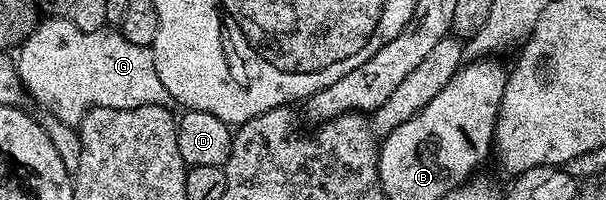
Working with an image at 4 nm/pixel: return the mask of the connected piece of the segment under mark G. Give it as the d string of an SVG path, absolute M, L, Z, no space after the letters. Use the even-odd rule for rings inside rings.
M70 16L43 17L33 32L17 47L16 65L25 93L29 96L31 94L36 101L43 102L54 113L52 115L57 121L70 127L77 127L82 117L95 106L131 110L141 106L160 106L168 98L164 84L160 84L151 47L124 40L121 32L114 28L82 31Z

